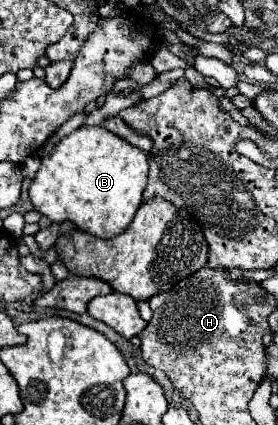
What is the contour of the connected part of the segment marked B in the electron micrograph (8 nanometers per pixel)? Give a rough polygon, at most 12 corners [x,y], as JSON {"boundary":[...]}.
{"boundary":[[85,125],[41,161],[29,201],[113,239],[143,201],[147,153]]}

